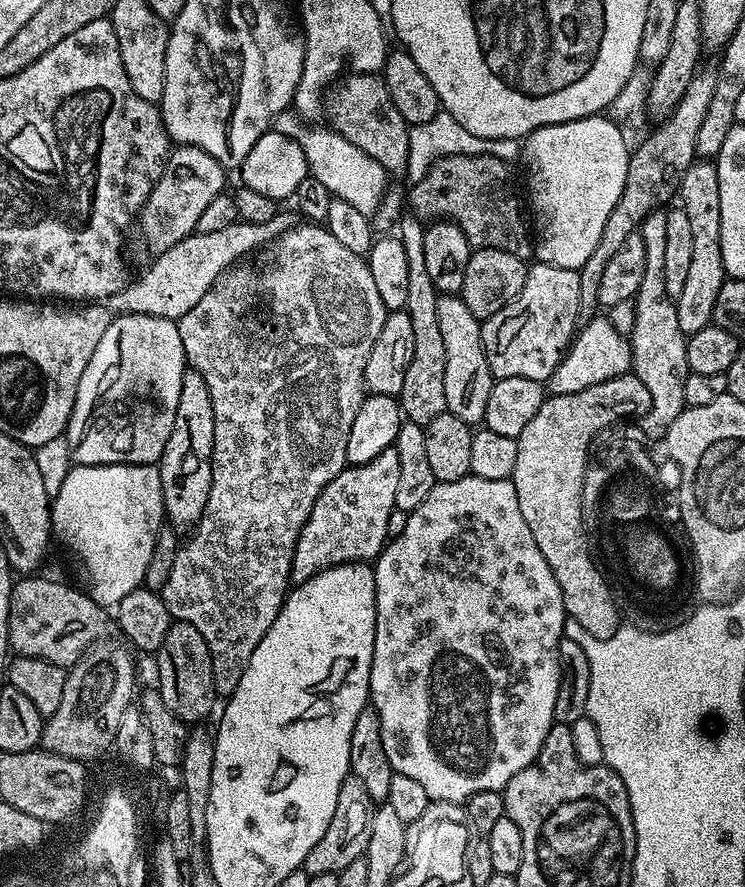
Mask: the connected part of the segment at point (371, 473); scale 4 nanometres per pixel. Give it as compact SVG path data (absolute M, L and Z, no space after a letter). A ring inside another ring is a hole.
M393 446L382 450L382 454L378 454L378 458L370 458L370 462L348 464L325 486L322 494L318 494L318 502L314 502L314 510L310 510L310 518L306 518L298 542L294 546L291 579L293 585L306 582L310 578L314 578L314 574L339 564L375 561L390 539L388 523L390 514L396 508L394 497L398 490L399 469L398 450Z

